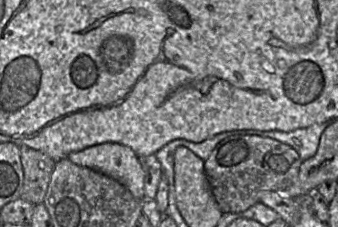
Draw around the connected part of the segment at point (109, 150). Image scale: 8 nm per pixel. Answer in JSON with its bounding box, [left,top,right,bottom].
[67,142,144,199]

